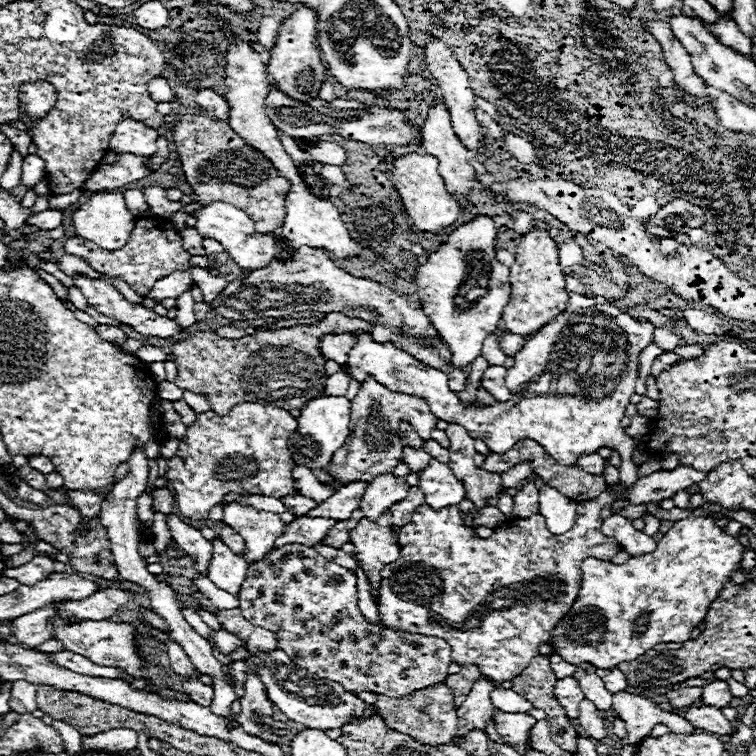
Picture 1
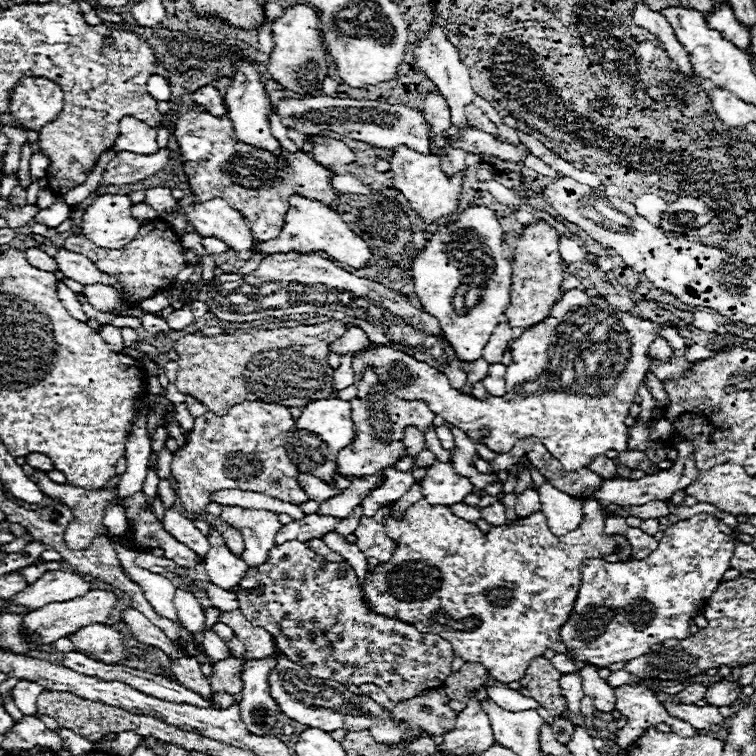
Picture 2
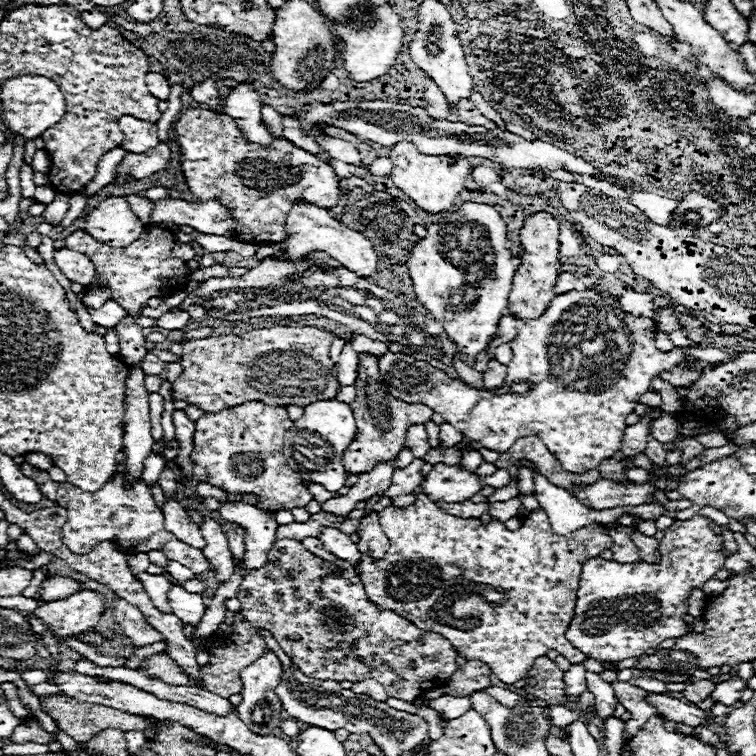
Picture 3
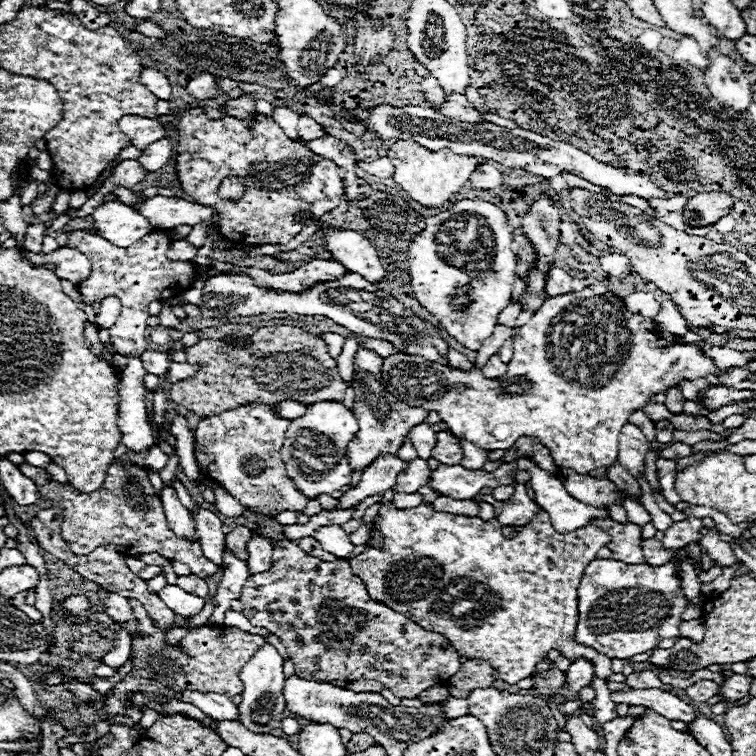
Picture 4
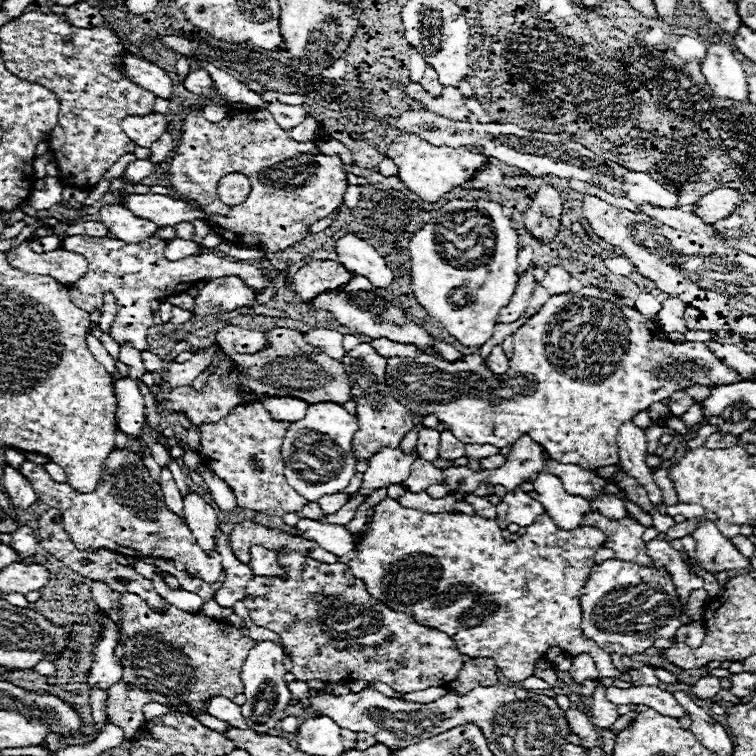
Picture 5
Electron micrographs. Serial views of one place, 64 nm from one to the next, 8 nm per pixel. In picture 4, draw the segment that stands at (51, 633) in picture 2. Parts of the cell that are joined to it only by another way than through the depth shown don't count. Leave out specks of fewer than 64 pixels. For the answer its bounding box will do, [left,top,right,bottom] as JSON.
[64,596,90,620]

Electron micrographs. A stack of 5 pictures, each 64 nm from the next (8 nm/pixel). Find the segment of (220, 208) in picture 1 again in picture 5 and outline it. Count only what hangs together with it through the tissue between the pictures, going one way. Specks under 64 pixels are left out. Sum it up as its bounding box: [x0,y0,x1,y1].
[122,192,206,228]

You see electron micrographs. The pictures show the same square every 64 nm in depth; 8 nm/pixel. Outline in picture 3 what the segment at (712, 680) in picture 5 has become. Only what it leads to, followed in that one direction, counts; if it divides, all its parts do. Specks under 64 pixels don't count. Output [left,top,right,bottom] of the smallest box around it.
[684,680,716,704]

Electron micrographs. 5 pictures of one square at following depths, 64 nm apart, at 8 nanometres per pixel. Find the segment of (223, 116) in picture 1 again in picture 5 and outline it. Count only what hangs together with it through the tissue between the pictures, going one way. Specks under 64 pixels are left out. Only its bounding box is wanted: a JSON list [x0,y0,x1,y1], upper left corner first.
[182,68,214,96]

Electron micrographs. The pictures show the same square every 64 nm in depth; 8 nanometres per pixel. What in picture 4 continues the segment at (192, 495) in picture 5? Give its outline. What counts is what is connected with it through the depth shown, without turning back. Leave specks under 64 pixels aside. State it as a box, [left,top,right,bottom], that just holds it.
[190,506,224,566]

